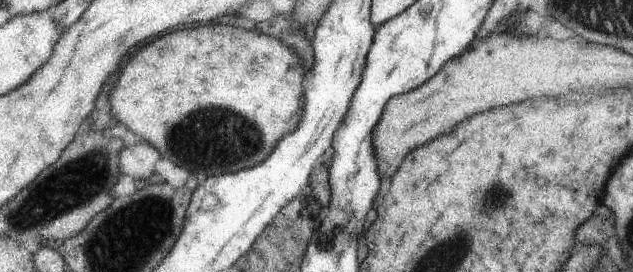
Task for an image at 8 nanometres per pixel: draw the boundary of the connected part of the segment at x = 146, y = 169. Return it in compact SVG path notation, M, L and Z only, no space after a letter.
M143 141L124 148L120 154L120 167L123 173L131 175L141 184L149 183L156 174L156 162L161 158L157 148Z

